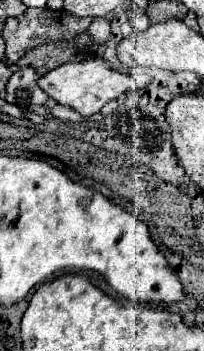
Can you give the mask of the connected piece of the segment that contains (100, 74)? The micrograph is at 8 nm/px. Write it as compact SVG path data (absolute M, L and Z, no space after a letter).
M90 58L90 60L84 60L84 62L66 62L66 64L50 70L48 74L44 74L38 80L40 88L48 96L52 96L58 104L72 106L82 116L96 114L96 112L100 112L100 108L106 102L110 102L110 100L114 100L120 94L130 92L130 90L144 90L150 82L152 82L152 76L150 74L138 74L138 76L122 74L118 70L108 68L102 58Z

